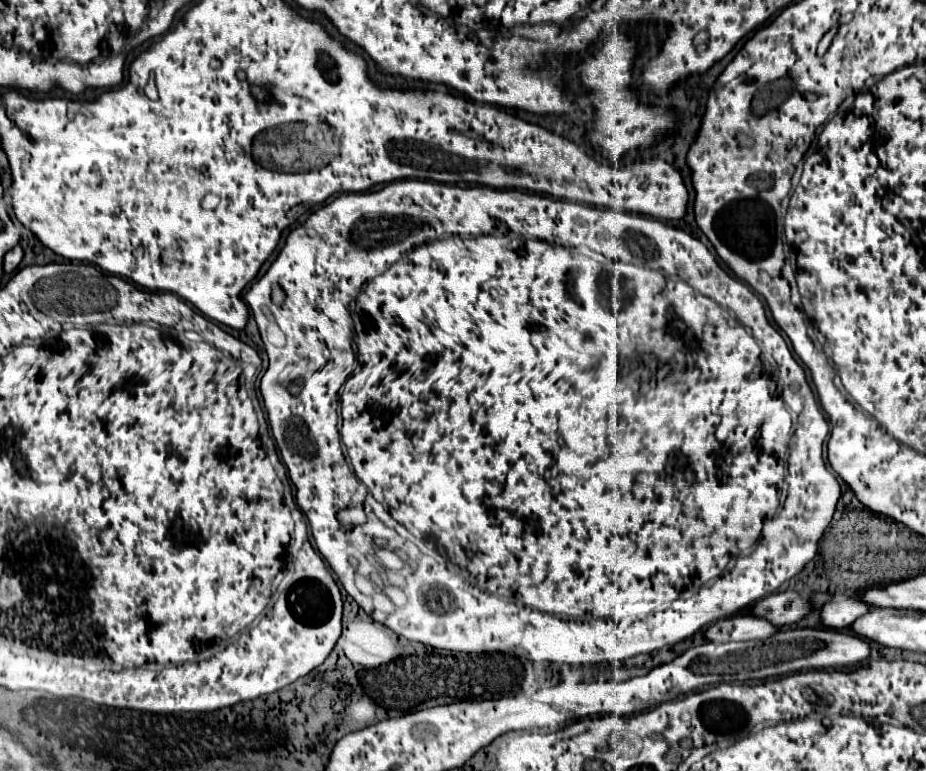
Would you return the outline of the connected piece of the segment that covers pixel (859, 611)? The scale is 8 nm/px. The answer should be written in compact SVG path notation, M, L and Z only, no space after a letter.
M834 599L822 605L820 611L820 625L824 629L840 631L848 627L854 619L864 615L870 607L864 607L864 603L856 603L856 599Z

